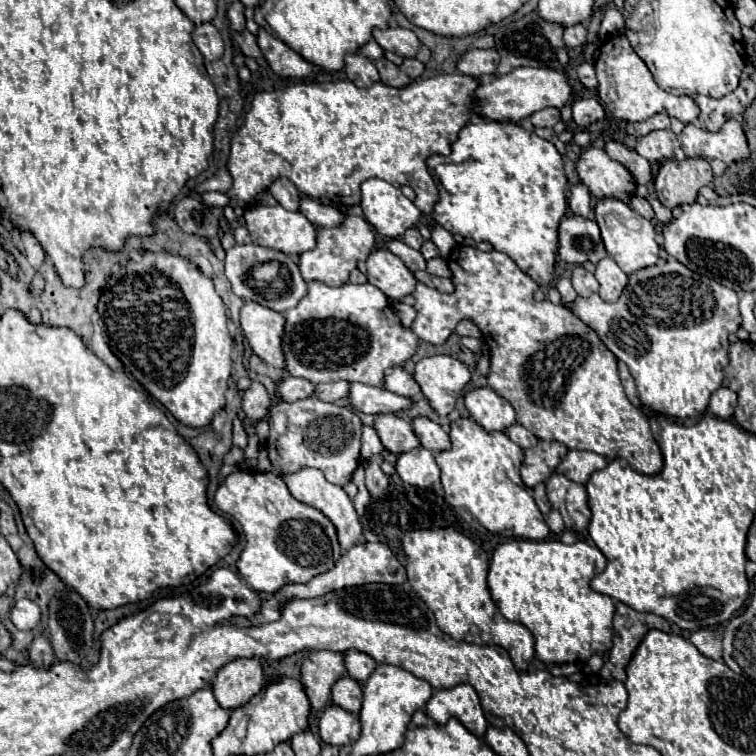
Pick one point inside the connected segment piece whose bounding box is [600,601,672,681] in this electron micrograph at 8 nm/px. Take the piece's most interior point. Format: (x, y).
(630, 626)

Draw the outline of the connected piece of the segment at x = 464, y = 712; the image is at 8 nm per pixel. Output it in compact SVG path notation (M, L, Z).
M466 683L450 687L450 689L434 691L430 701L426 703L426 715L440 727L450 717L456 717L476 737L484 737L484 733L488 729L478 695L476 695L474 687L466 685Z

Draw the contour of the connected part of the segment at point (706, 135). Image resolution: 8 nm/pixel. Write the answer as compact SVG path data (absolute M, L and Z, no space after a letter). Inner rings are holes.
M736 119L726 121L716 133L704 131L696 125L686 125L680 133L680 145L686 157L720 159L728 165L734 161L744 161L750 155L742 125Z

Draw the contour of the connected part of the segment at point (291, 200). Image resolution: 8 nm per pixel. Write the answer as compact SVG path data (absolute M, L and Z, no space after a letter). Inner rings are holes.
M278 179L274 181L274 185L270 187L270 193L272 197L284 207L284 209L290 209L290 211L298 211L300 207L300 193L298 189L294 189L294 185L288 181L288 179Z

